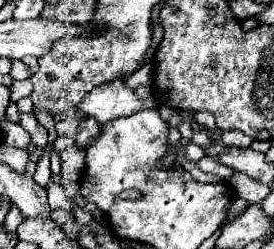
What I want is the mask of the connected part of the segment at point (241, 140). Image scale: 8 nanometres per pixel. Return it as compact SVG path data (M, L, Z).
M230 130L230 132L224 132L220 138L216 138L216 136L212 136L216 142L220 142L220 144L226 144L226 146L236 146L236 148L240 148L240 146L250 146L252 144L252 138L250 136L246 136L246 134L242 134L242 132L238 132L238 130Z

